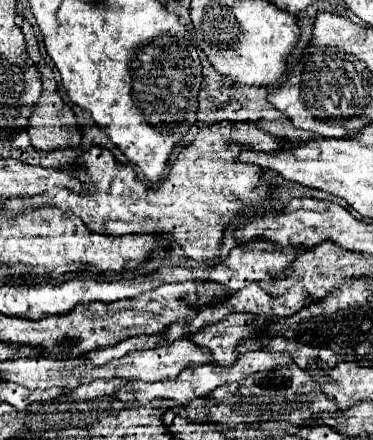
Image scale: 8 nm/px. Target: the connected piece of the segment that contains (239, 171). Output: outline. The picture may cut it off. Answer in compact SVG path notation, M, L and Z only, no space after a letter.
M223 123L203 126L197 137L177 153L167 177L159 185L149 187L147 183L137 179L131 165L121 165L119 161L115 161L115 157L111 155L109 149L93 145L89 151L85 151L77 159L75 175L83 185L80 192L67 188L53 188L42 194L23 198L22 202L25 208L32 209L42 207L45 203L56 206L63 212L77 215L89 227L91 233L99 233L99 235L127 235L127 233L161 235L161 237L169 235L173 241L177 241L181 245L181 249L185 251L185 257L205 263L219 249L223 229L227 227L229 219L239 213L243 203L271 197L267 193L269 181L261 175L261 169L249 167L237 159L241 149L243 149L243 143L233 143L231 137L223 135Z

